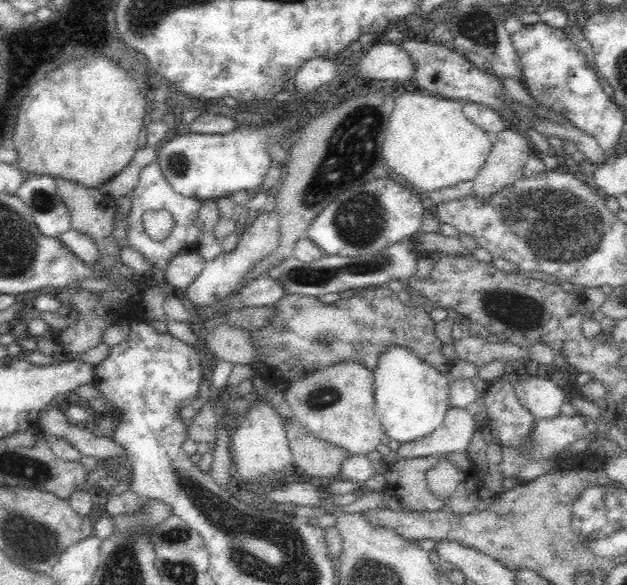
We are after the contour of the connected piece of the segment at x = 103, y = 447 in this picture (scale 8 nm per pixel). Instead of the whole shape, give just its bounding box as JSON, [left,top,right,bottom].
[40,405,124,459]

